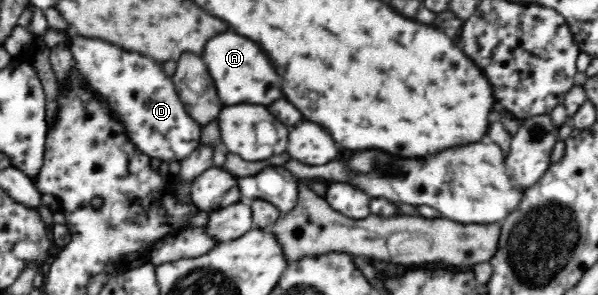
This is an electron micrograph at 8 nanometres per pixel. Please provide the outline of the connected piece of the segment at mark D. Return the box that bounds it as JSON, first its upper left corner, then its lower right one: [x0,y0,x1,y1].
[68,32,200,162]

